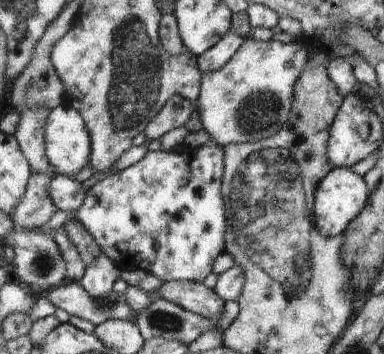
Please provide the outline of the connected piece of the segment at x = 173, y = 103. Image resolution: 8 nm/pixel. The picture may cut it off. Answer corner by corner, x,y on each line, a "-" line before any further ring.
178,95
169,98
163,109
145,128
147,142
155,139
161,140
164,134
179,127
185,127
195,110
197,110
197,102
191,103

